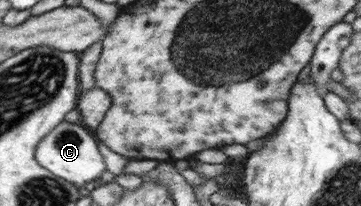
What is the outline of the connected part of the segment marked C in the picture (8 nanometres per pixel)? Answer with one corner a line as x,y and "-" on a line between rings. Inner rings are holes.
62,122
56,130
40,141
37,159
44,168
80,188
86,182
100,176
100,172
104,170
105,161
94,133
82,123
72,124
72,122

